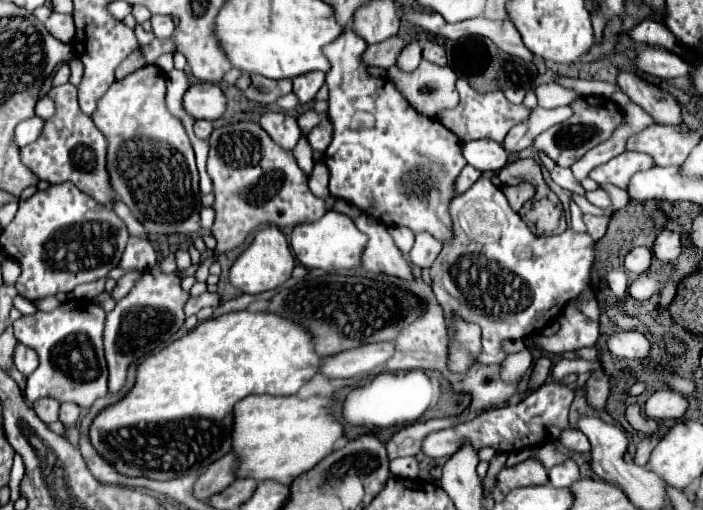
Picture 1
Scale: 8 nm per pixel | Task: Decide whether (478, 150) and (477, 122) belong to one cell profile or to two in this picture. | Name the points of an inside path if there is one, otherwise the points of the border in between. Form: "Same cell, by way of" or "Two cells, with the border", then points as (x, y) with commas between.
Two cells, with the border (463, 143), (483, 139), (492, 139), (493, 141), (498, 141), (499, 143), (502, 143)

